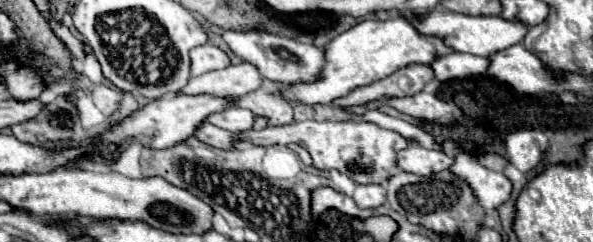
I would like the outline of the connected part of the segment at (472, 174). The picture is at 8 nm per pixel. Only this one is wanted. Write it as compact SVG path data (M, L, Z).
M459 152L455 156L455 162L449 166L449 172L471 186L477 202L485 210L497 208L511 196L511 182L501 172L493 172L477 164L477 160L471 154Z

